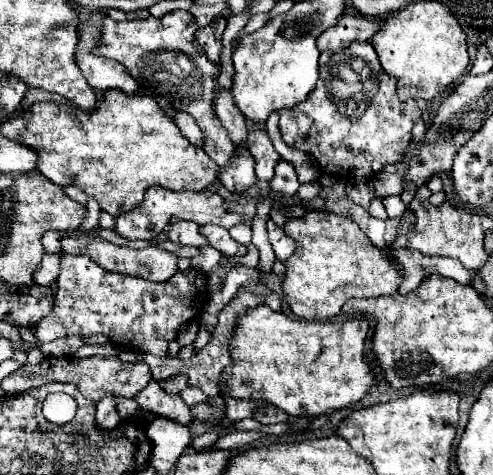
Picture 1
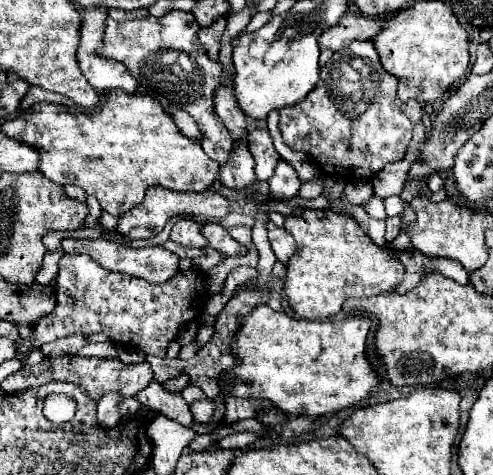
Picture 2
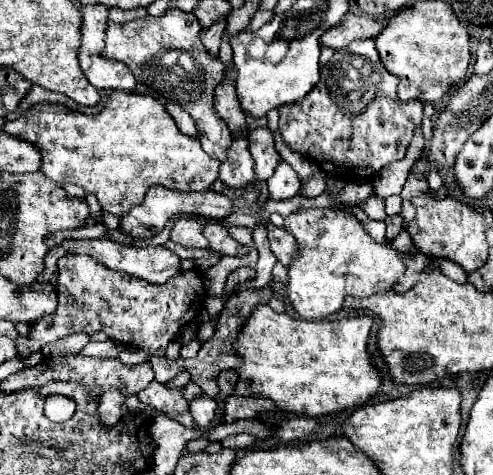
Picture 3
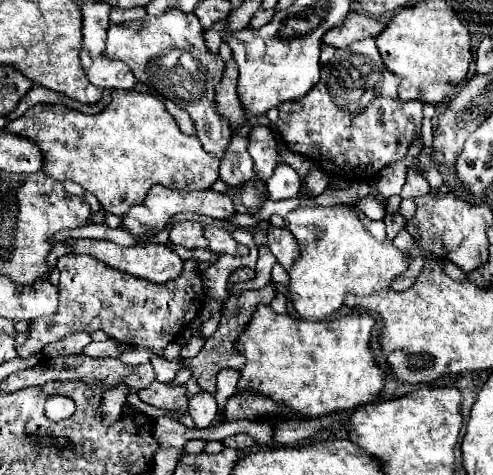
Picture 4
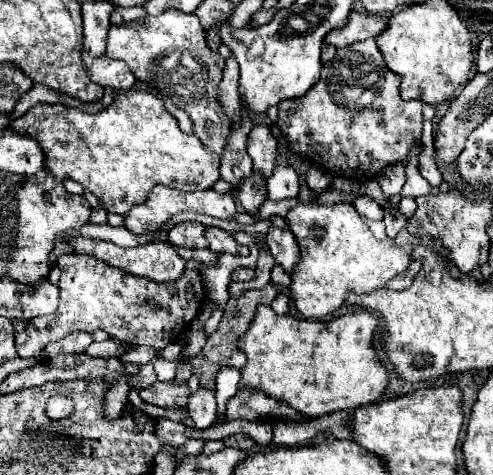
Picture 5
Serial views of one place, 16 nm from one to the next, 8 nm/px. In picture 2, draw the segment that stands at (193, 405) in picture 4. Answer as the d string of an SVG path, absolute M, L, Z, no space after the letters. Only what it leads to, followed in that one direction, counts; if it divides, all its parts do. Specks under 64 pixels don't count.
M208 396L190 404L190 412L194 416L194 422L196 424L202 424L202 426L208 426L210 424L210 420L214 418L214 410L216 410L216 404Z

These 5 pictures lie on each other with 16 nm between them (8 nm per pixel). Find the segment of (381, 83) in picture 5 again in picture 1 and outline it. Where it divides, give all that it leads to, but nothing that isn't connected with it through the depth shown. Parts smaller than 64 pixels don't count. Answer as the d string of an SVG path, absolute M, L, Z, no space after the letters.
M352 42L344 52L332 54L330 62L320 68L320 78L316 88L308 94L308 100L296 104L294 108L280 110L280 132L284 142L312 156L324 174L334 174L344 180L364 180L372 178L386 164L400 162L412 140L412 128L422 118L422 112L414 100L402 102L396 96L396 78L388 76L378 60L372 42Z

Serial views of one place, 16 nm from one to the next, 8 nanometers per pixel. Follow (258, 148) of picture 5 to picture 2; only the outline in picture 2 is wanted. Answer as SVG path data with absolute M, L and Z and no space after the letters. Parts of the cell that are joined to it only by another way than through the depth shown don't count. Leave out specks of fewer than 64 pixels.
M266 128L248 132L248 150L256 162L256 166L254 166L256 178L260 182L266 182L274 174L276 164L280 162L280 154L274 150L270 132Z

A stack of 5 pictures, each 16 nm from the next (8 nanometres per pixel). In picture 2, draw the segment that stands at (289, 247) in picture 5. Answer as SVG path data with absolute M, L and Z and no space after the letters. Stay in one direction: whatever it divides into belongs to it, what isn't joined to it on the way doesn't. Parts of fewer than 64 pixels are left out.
M268 222L268 238L270 238L270 244L272 244L276 258L284 266L288 266L288 260L296 254L296 242L292 240L292 236L284 228L278 228L272 222Z

